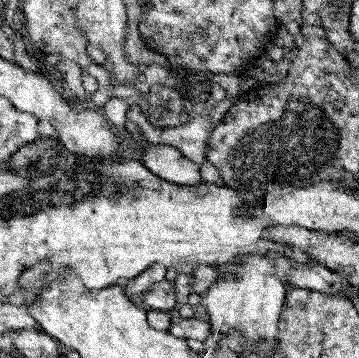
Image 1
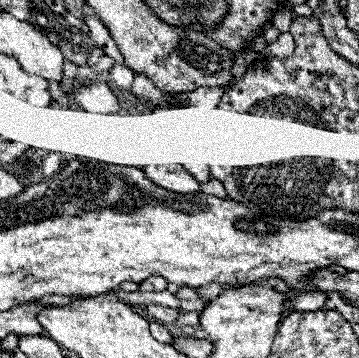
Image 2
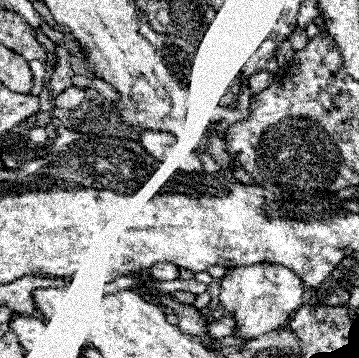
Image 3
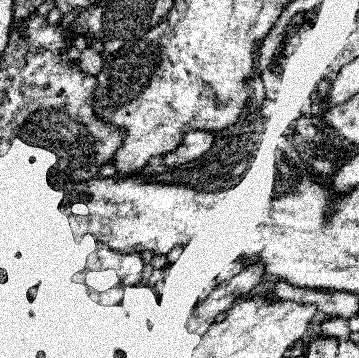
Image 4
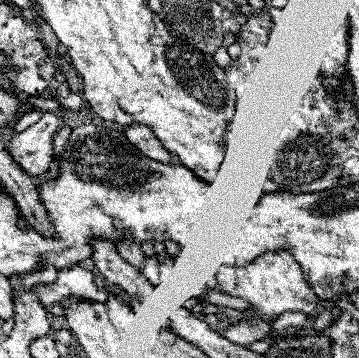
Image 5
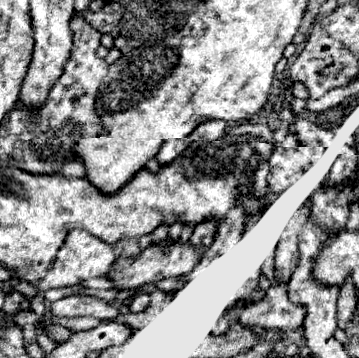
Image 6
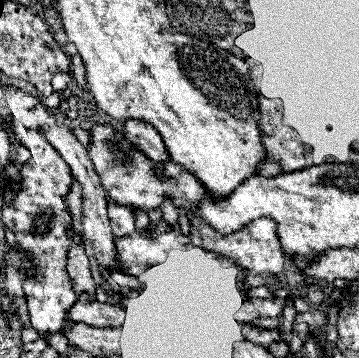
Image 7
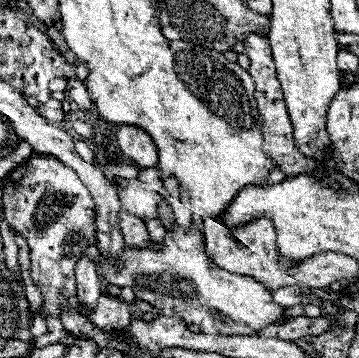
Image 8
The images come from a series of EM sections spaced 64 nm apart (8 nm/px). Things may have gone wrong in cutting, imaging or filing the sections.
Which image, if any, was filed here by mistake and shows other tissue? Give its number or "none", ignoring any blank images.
none

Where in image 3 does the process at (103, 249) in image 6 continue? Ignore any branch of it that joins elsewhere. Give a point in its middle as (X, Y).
(264, 296)

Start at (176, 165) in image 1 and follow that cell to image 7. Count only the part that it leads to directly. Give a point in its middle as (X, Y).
(143, 135)

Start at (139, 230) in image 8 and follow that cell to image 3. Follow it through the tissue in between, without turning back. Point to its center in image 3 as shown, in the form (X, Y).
(164, 272)

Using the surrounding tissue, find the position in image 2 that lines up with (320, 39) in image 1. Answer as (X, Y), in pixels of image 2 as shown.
(317, 36)

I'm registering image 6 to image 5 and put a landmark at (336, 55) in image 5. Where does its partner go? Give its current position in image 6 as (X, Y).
(46, 33)

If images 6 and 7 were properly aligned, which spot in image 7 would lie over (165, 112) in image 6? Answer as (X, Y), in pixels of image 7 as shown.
(187, 111)

